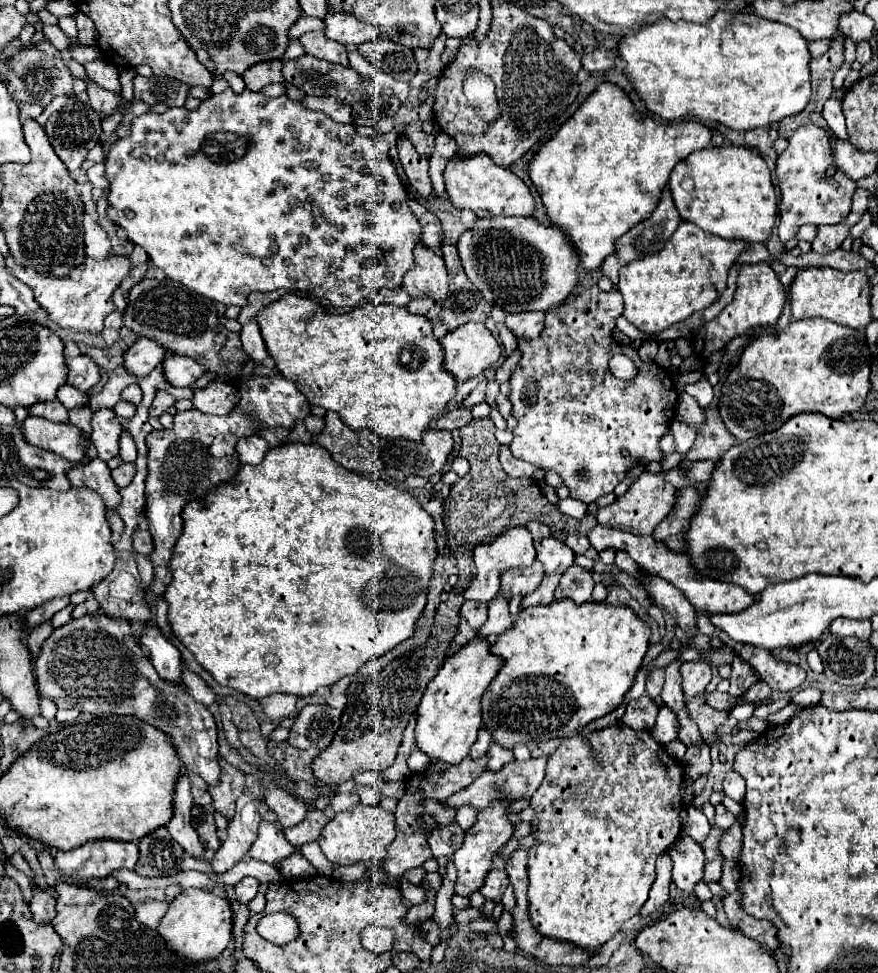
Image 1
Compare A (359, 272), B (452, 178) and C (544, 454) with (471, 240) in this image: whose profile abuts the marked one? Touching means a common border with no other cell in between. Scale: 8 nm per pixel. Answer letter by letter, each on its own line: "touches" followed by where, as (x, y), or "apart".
A: apart
B: touches (505, 215)
C: touches (561, 302)

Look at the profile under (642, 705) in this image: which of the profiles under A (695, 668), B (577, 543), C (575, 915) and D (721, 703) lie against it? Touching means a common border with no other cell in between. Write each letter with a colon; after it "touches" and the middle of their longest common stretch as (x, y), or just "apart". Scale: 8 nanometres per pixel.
A: apart
B: apart
C: touches (632, 728)
D: apart

